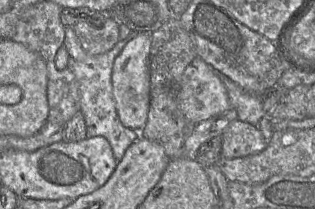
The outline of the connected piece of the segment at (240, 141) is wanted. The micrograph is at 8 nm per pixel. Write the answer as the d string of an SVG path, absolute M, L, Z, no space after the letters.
M240 120L233 121L221 137L221 158L233 159L254 155L268 145L268 141L257 126Z

